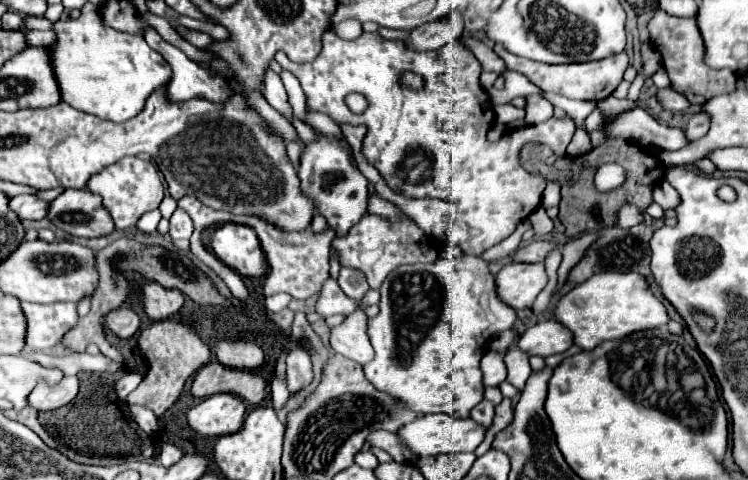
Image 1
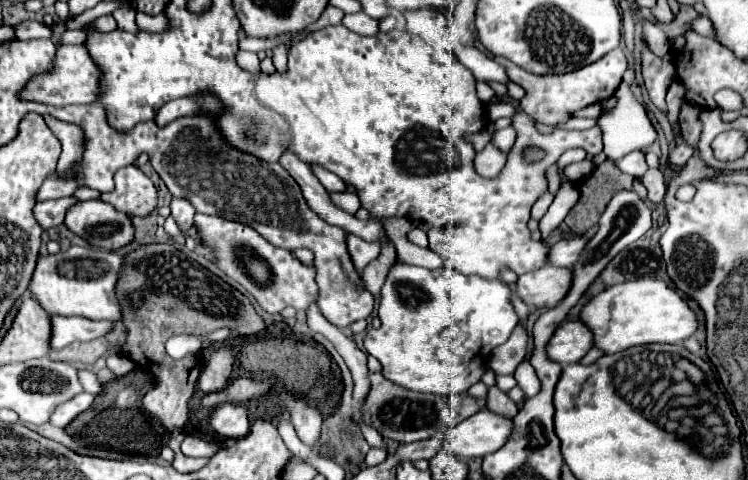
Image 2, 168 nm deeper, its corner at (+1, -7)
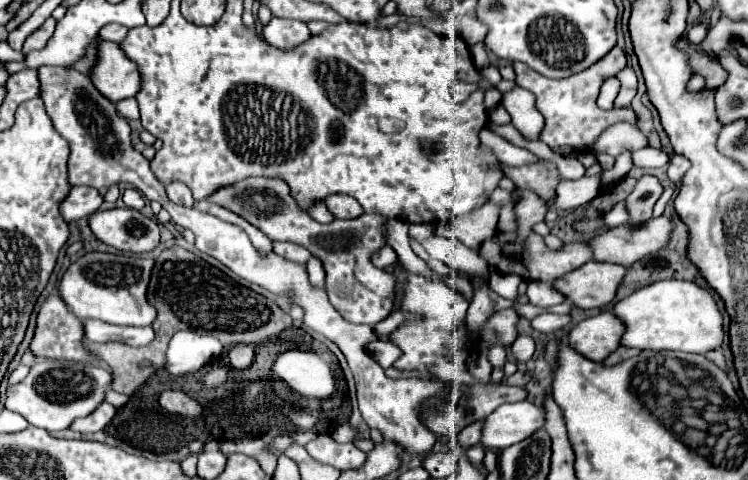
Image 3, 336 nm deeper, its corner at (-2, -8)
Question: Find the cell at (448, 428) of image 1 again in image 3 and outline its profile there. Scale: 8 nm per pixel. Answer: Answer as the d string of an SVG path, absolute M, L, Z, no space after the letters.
M530 401L500 405L494 413L490 413L482 421L480 445L484 449L500 451L530 437L530 433L542 427L542 421L544 421L542 405L534 405Z

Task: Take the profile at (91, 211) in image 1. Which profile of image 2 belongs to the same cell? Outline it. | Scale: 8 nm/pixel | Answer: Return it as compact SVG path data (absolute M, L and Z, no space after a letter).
M103 200L79 202L67 212L65 224L71 232L85 238L93 248L119 250L129 246L135 238L131 218Z

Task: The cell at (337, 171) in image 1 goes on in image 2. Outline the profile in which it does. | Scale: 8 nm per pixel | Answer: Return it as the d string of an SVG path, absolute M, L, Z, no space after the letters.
M349 234L347 236L347 246L349 246L349 254L353 258L353 264L359 272L363 272L363 268L375 260L379 256L379 244L371 244L371 242L365 242L365 240L359 240L357 236Z

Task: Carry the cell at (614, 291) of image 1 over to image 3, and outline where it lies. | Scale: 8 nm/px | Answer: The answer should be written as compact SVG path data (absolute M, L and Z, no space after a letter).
M656 281L652 285L636 289L618 301L612 313L626 325L626 331L620 339L620 345L624 347L706 353L718 349L724 337L722 315L712 299L712 293L708 289L700 289L690 281Z

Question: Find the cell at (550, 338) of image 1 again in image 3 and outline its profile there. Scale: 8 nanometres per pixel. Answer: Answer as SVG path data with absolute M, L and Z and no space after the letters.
M606 311L596 317L580 321L566 337L568 345L590 361L602 361L608 357L622 337L622 321L614 313Z

